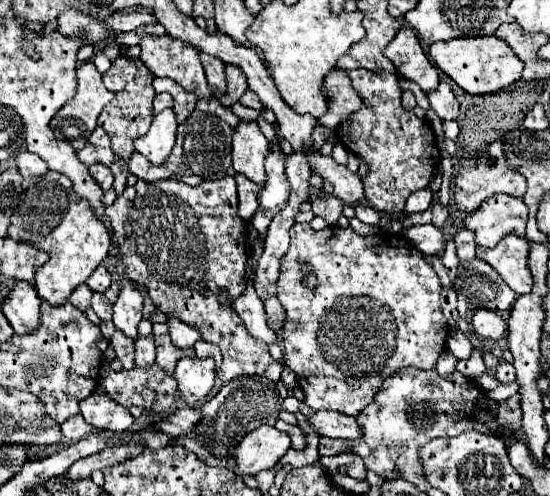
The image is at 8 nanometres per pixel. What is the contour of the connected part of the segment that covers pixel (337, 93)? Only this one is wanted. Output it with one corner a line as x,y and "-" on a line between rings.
331,70
323,80
323,94
327,98
327,112
317,118
321,126
337,128
349,114
361,108
359,94
351,88
345,70

